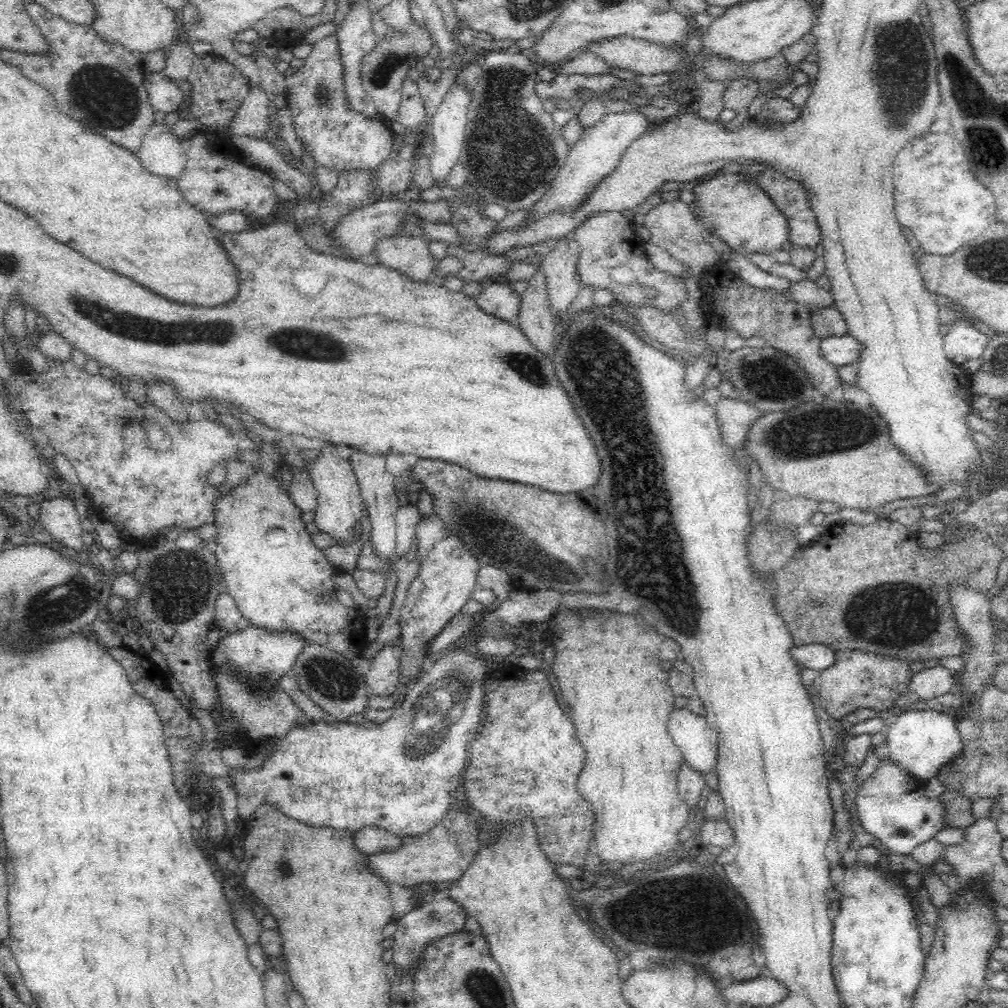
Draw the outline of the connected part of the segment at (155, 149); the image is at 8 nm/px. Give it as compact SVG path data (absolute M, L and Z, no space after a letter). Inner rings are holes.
M154 123L150 127L136 156L144 170L172 180L177 180L187 165L181 139L176 138L170 127L163 123Z

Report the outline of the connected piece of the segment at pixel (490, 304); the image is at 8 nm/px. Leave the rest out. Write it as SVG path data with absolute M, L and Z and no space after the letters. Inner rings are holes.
M485 282L476 298L476 303L482 311L504 320L515 323L521 295L512 289L509 284Z

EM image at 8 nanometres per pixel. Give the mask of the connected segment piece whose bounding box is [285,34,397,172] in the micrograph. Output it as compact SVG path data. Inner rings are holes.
M335 34L318 40L303 65L289 73L293 79L285 82L288 107L292 112L298 140L306 146L315 164L342 170L366 170L393 156L397 148L396 137L390 125L379 117L365 118L349 110L342 85L342 63L339 43Z

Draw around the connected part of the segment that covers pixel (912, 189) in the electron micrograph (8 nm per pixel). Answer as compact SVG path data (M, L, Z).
M924 133L913 138L912 142L904 145L904 148L896 155L892 170L894 214L900 226L906 226L914 232L914 237L920 242L920 252L944 256L952 254L977 239L984 229L995 222L994 196L990 190L980 186L978 180L974 178L963 146L957 138L951 138L946 133Z

